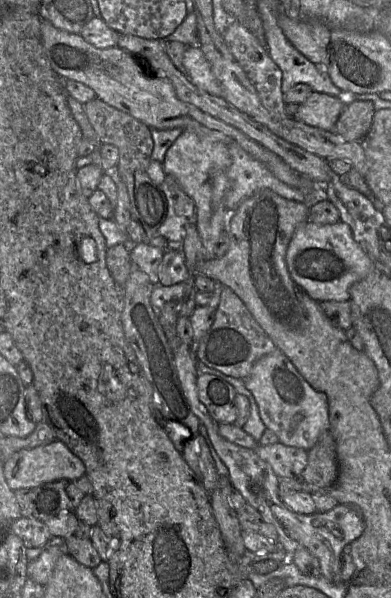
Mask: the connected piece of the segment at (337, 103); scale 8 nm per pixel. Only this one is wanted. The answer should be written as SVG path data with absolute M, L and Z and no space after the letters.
M313 91L304 103L299 105L294 118L312 127L334 131L344 106L344 97Z

